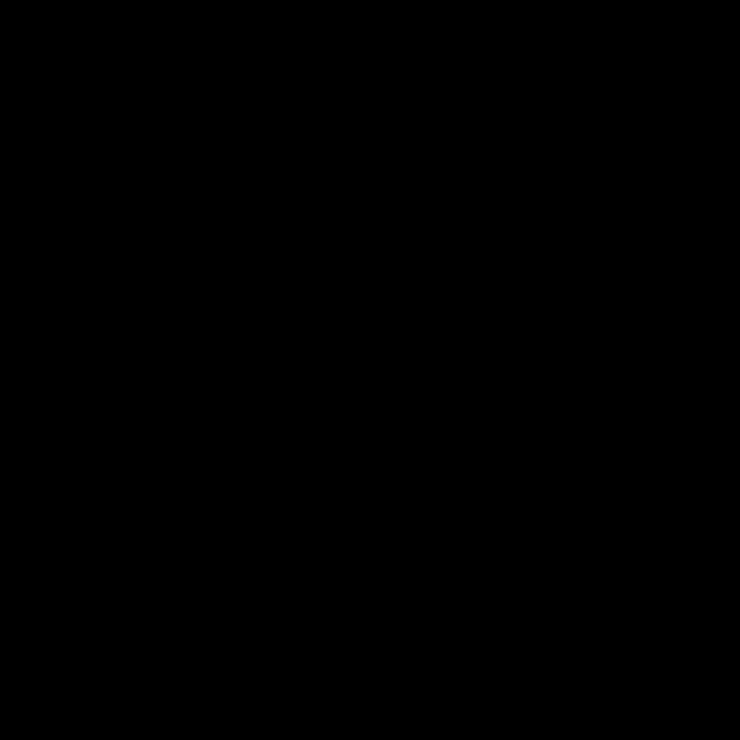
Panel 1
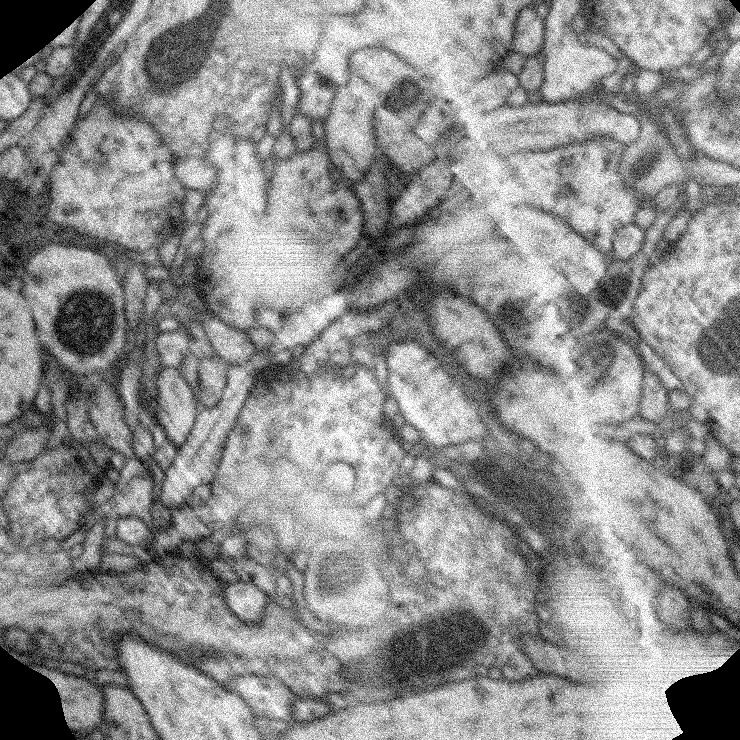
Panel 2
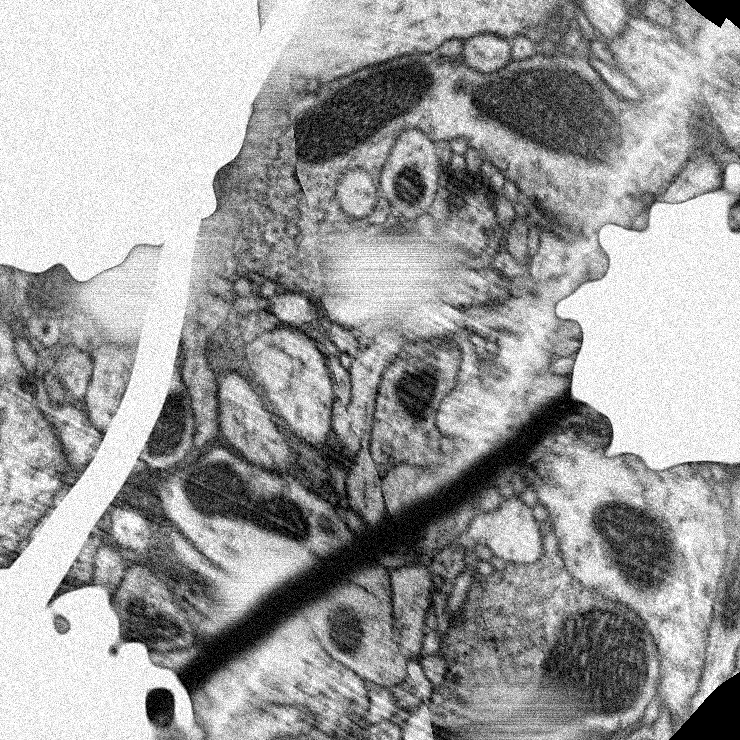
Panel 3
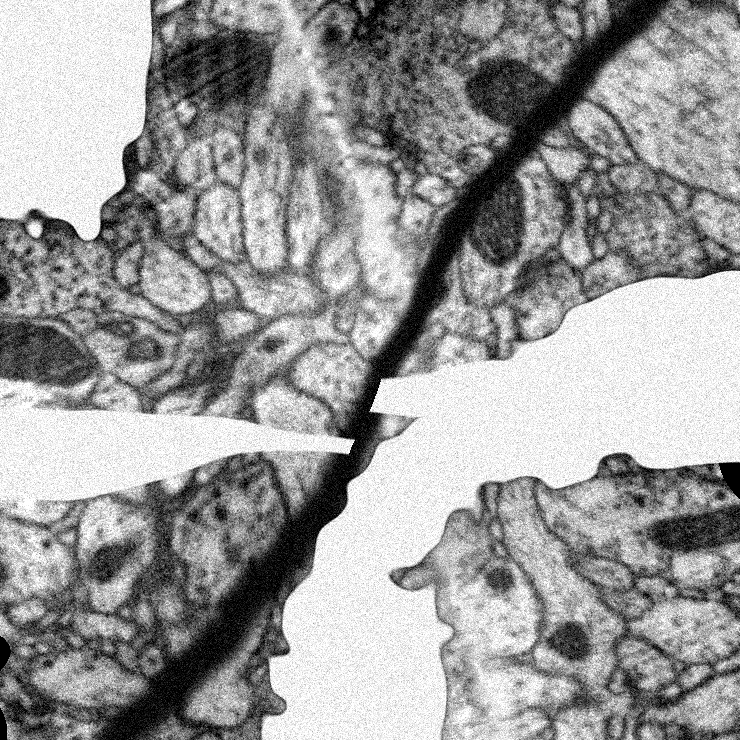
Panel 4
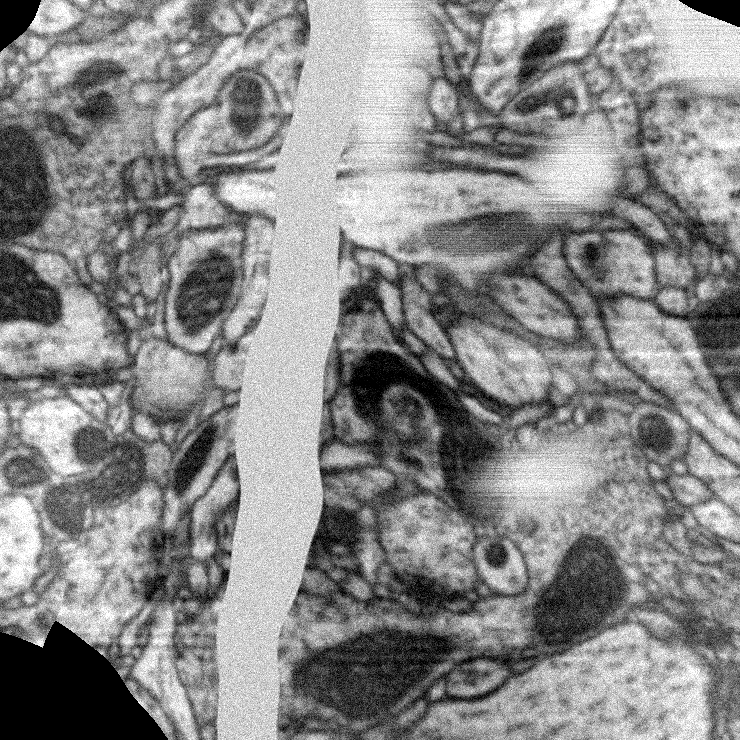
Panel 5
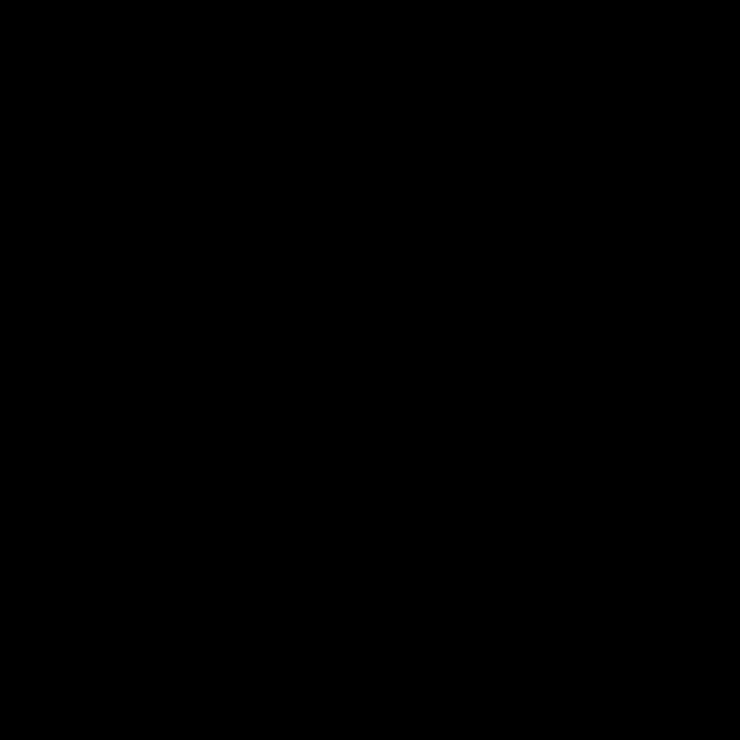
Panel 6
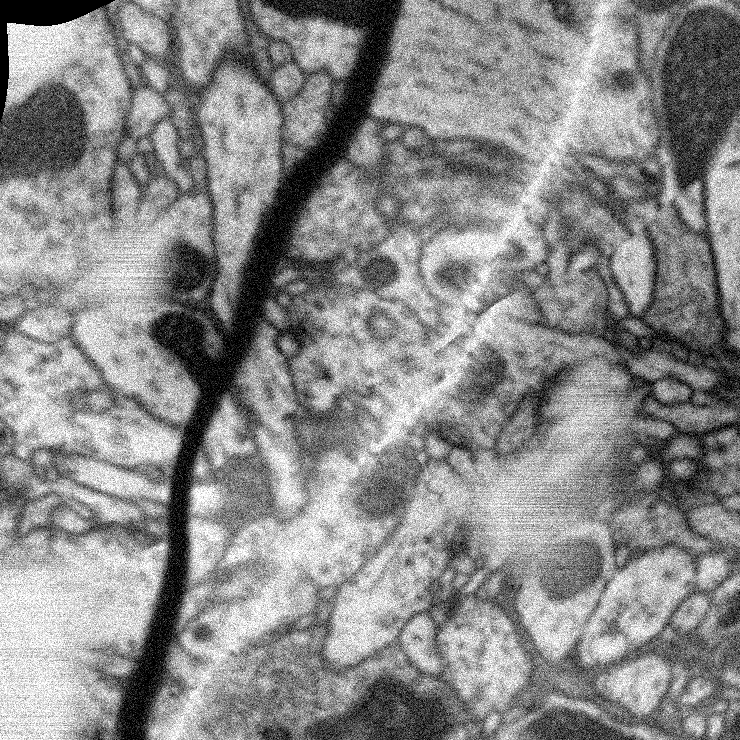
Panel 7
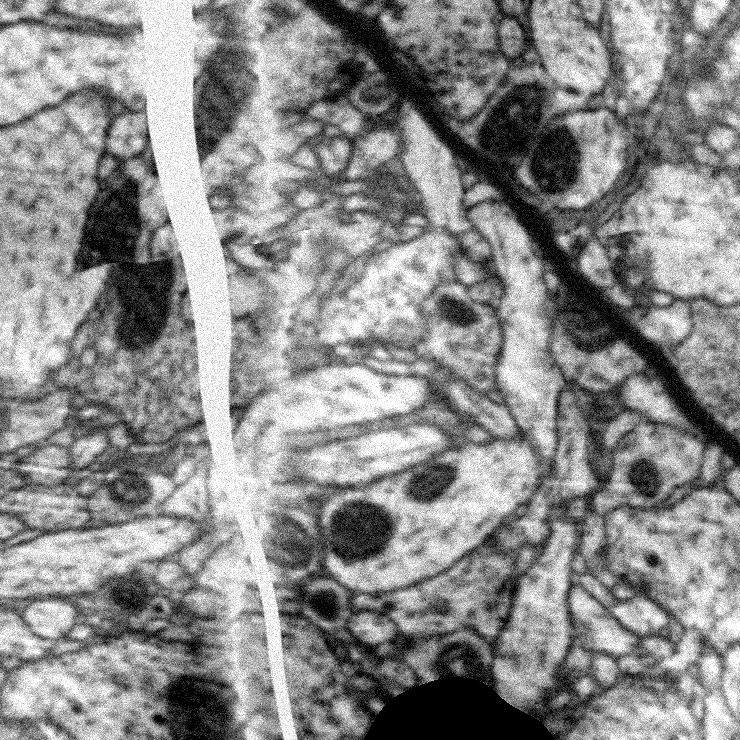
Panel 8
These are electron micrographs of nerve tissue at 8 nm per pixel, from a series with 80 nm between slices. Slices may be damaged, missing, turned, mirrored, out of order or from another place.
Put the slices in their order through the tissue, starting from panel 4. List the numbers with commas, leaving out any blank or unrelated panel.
4, 5, 3, 8, 2, 7

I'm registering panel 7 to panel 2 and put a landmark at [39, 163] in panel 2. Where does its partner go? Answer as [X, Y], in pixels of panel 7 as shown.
[520, 729]

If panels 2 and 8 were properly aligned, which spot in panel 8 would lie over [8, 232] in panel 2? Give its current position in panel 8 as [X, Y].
[664, 116]

